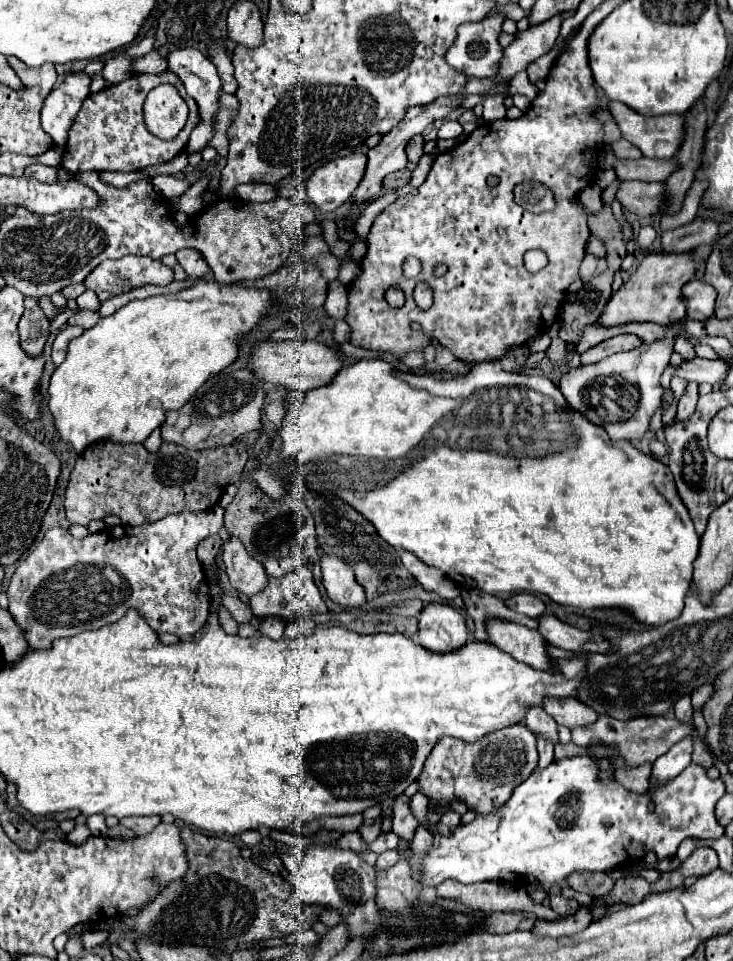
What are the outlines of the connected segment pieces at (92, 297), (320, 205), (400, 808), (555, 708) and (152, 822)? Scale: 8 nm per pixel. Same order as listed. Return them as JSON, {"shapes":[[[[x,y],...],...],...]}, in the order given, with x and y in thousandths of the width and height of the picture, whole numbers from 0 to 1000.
{"shapes":[[[[117,302],[104,314],[106,314],[109,320],[120,320],[120,323],[134,323],[134,316],[136,316],[134,308],[126,302]]],[[[480,158],[437,173],[417,189],[417,200],[437,221],[456,221],[488,196],[499,175],[499,160]]],[[[548,826],[540,830],[538,835],[538,853],[535,853],[535,866],[543,868],[551,874],[562,874],[565,866],[570,862],[570,853],[562,849],[559,841],[557,841],[557,828]]],[[[748,728],[742,733],[742,739],[772,758],[789,758],[789,755],[808,755],[813,751],[813,741],[802,737],[799,733],[791,733],[789,728]]],[[[186,849],[186,851],[169,851],[169,853],[164,853],[164,857],[177,862],[186,870],[191,870],[191,868],[207,866],[207,862],[213,862],[218,857],[218,851],[216,849],[199,849],[199,851]]]]}

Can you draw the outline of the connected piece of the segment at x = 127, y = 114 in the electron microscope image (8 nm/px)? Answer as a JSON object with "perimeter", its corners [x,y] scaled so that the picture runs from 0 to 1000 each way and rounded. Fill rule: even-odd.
{"perimeter":[[[224,73],[221,77],[180,77],[164,87],[147,89],[139,96],[123,98],[101,125],[101,129],[93,135],[93,148],[90,148],[90,160],[85,160],[85,173],[95,179],[115,181],[115,179],[142,179],[142,177],[158,177],[158,179],[183,179],[196,177],[202,173],[224,171],[240,164],[256,150],[262,133],[270,129],[270,112],[267,106],[254,98],[248,83],[232,73]],[[218,87],[235,87],[246,96],[246,100],[254,104],[259,119],[254,131],[243,137],[235,146],[221,146],[210,142],[194,123],[194,110],[199,98],[218,89]]]}

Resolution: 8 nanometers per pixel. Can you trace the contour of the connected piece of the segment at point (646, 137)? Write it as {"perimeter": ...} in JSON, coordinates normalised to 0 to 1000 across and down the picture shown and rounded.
{"perimeter":[[[832,106],[829,117],[835,119],[838,127],[843,129],[843,135],[851,146],[862,148],[881,164],[895,166],[911,166],[922,160],[922,156],[930,150],[930,121],[925,119],[906,119],[906,121],[876,121],[857,112],[849,106]]]}

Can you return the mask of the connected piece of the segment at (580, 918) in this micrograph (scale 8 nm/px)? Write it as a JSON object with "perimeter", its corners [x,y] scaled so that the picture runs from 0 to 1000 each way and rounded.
{"perimeter":[[[797,945],[797,947],[789,947],[783,953],[775,953],[775,955],[761,957],[761,959],[731,957],[726,970],[729,970],[731,974],[750,974],[750,976],[778,974],[778,972],[786,972],[786,970],[799,968],[805,959],[808,959],[808,949]]]}

